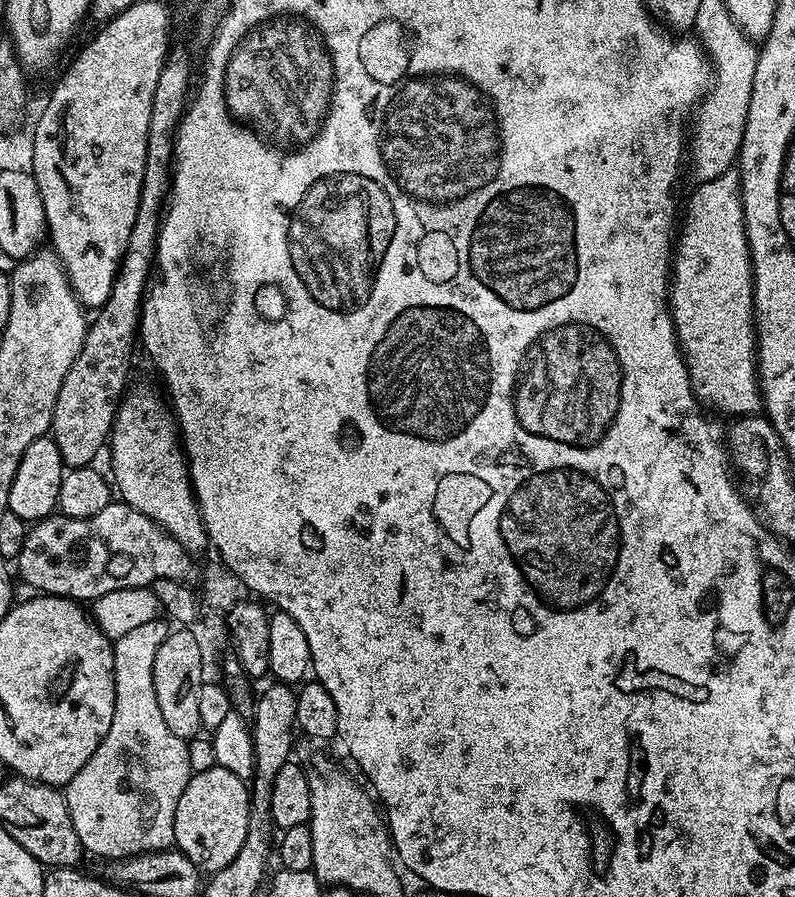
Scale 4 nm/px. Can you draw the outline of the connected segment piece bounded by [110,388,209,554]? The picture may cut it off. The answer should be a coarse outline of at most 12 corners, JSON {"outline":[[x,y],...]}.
{"outline":[[123,397],[110,480],[190,554],[209,547],[175,415]]}

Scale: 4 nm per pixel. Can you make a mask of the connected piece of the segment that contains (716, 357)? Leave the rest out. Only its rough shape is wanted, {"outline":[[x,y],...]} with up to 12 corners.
{"outline":[[740,173],[693,187],[668,302],[697,401],[755,416]]}

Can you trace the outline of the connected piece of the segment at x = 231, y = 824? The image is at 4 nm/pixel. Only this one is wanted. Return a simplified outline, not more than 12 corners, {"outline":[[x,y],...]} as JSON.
{"outline":[[193,772],[175,847],[205,873],[246,842],[249,785]]}

